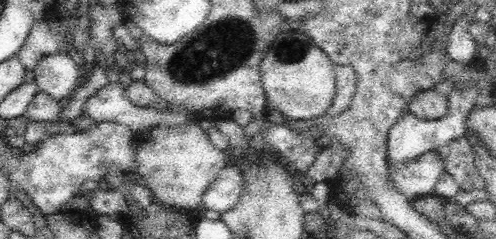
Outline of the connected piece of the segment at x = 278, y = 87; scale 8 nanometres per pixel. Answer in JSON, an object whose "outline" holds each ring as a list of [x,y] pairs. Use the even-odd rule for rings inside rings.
{"outline":[[[284,25],[267,47],[261,66],[261,83],[266,100],[287,120],[315,120],[323,116],[336,95],[336,64],[301,30]]]}

